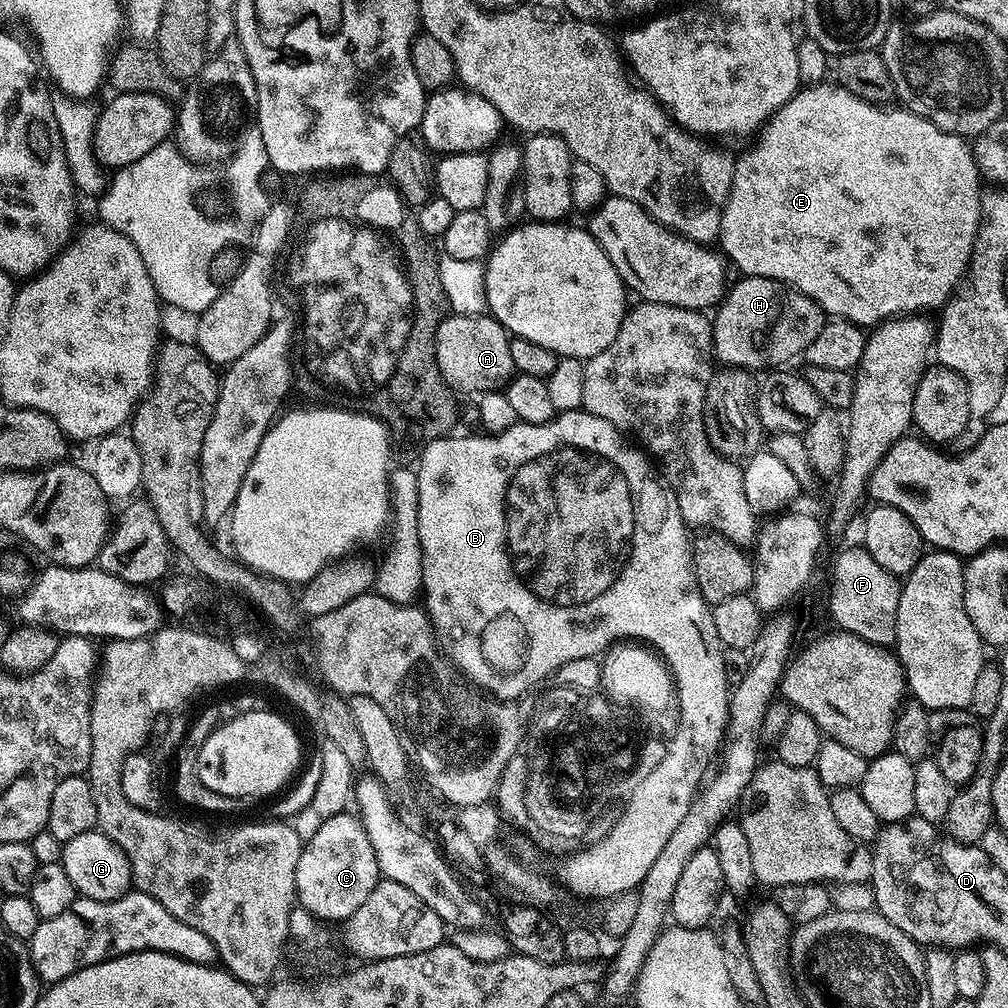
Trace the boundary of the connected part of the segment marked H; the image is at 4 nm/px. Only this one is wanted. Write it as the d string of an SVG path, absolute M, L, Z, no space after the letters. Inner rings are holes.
M744 276L733 288L731 285L715 312L712 326L715 359L721 365L748 369L753 374L759 373L759 368L780 370L791 365L788 364L791 360L799 361L826 323L826 313L810 298L761 276ZM752 344L757 352L752 352Z

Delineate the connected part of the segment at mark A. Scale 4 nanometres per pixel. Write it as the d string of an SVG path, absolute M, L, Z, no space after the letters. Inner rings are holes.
M449 314L438 326L436 331L436 361L440 367L442 378L453 390L464 387L468 392L483 394L503 389L514 375L512 359L510 358L510 333L502 327L495 316L481 314L478 316L457 316Z

